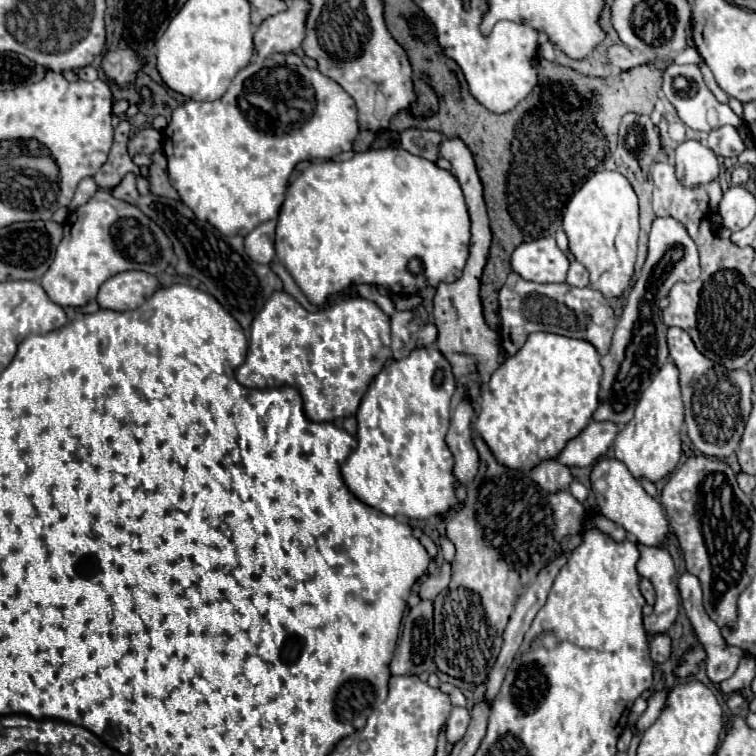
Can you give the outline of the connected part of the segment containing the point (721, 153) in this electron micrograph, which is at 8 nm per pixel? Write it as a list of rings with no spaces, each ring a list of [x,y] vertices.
[[[731,125],[711,131],[707,141],[709,141],[709,149],[717,157],[739,157],[739,153],[745,149],[737,129],[731,127]]]

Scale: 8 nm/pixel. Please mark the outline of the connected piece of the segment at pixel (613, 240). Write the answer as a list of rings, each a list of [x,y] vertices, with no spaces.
[[[599,171],[595,173],[585,185],[569,200],[562,215],[562,228],[569,239],[569,249],[579,263],[585,265],[589,271],[589,287],[603,293],[605,299],[621,297],[623,291],[629,287],[633,277],[633,267],[637,259],[637,239],[639,239],[639,207],[637,195],[631,183],[617,171]]]

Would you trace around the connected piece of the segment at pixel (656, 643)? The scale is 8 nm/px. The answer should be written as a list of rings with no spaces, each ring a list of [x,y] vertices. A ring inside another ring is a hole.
[[[667,633],[655,635],[655,637],[651,639],[651,643],[649,643],[649,649],[651,649],[653,661],[657,661],[657,663],[667,661],[669,655],[671,655],[671,639],[669,639],[669,635],[667,635]]]

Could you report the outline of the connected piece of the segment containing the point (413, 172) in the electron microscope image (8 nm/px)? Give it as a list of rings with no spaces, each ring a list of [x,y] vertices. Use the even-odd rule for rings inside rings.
[[[371,149],[349,161],[311,163],[287,189],[279,211],[275,253],[303,295],[321,305],[329,295],[353,283],[383,285],[391,293],[409,295],[427,285],[459,279],[469,255],[469,213],[457,179],[435,163],[403,149]],[[409,261],[421,261],[421,273],[411,273]]]

